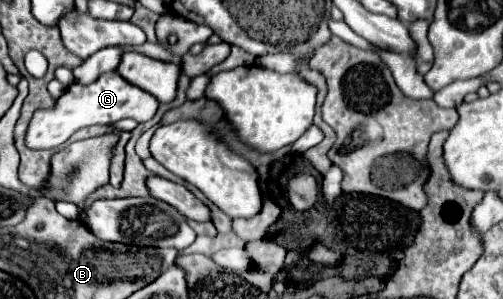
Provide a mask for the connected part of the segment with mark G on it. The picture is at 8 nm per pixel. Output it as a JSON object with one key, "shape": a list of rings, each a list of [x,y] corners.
{"shape":[[[116,71],[104,73],[104,75],[100,75],[100,79],[96,79],[88,87],[70,85],[64,91],[64,95],[56,99],[54,109],[36,111],[32,121],[30,121],[28,133],[26,133],[26,145],[30,149],[52,149],[52,147],[58,147],[60,143],[64,143],[80,127],[108,125],[108,123],[114,123],[114,121],[120,121],[120,119],[126,119],[126,117],[130,117],[138,123],[144,123],[144,121],[154,117],[158,105],[160,103],[152,95],[130,85]]]}

